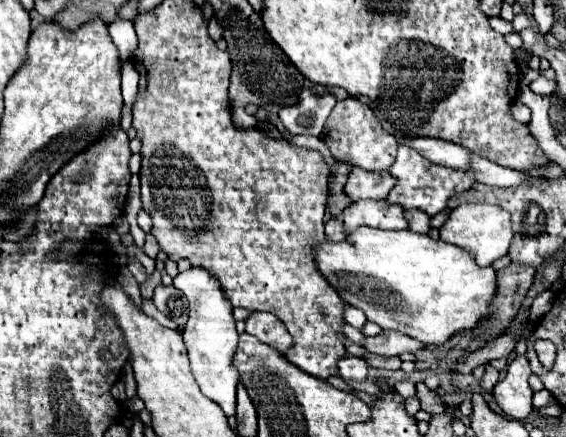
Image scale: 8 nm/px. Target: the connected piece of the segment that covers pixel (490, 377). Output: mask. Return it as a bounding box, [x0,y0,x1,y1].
[482,364,499,392]

